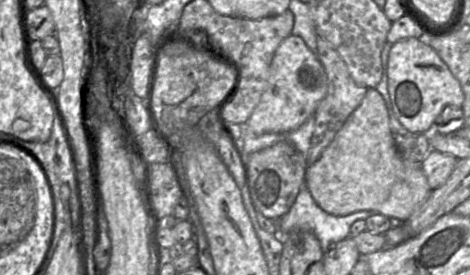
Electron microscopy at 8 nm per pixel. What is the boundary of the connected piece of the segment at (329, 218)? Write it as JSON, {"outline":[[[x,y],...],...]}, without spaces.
{"outline":[[[303,184],[290,210],[280,219],[272,220],[276,222],[276,226],[280,234],[287,234],[294,228],[310,230],[317,237],[323,252],[326,254],[329,250],[334,248],[338,242],[350,236],[350,228],[355,221],[366,220],[374,214],[379,213],[374,213],[372,211],[358,211],[346,216],[331,215],[317,205],[307,185]]]}

